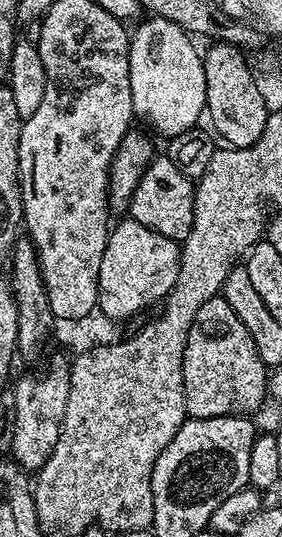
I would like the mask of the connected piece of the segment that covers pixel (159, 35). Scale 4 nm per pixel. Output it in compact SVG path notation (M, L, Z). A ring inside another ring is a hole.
M160 16L148 17L130 35L130 94L133 96L133 108L138 119L146 120L157 131L170 138L196 127L199 118L204 115L207 105L207 87L202 55L196 50L190 33L177 26L171 19Z

